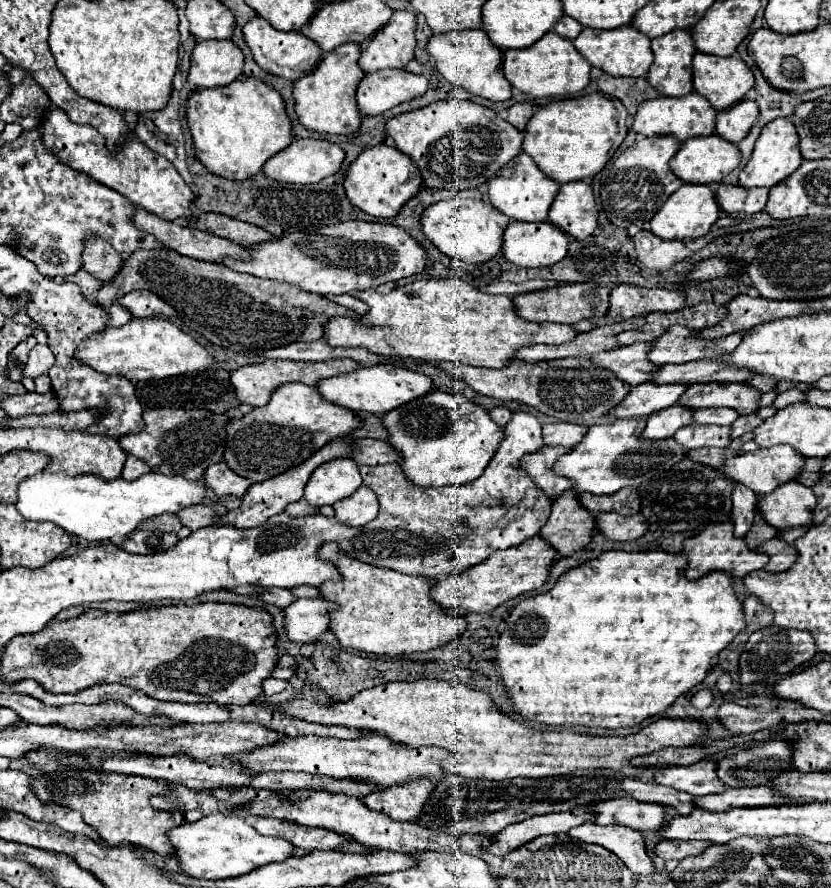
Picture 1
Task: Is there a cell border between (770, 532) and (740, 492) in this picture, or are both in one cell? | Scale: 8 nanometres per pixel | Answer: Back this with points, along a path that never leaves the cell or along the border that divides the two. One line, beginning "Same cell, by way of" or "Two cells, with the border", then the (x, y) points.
Two cells, with the border (744, 538), (745, 535), (749, 532), (749, 529), (752, 528), (752, 524), (754, 518), (756, 517), (757, 511)

